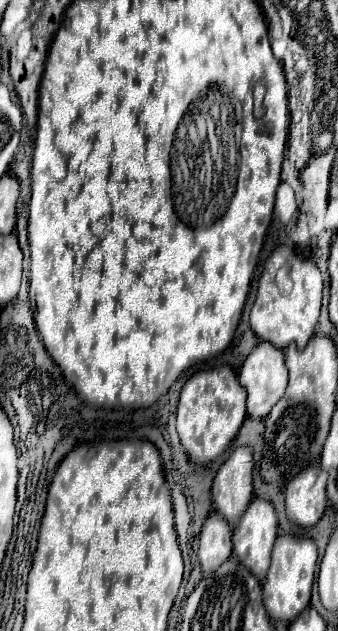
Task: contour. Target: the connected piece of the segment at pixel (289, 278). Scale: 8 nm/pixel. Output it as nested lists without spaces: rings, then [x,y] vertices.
[[[276,246],[264,264],[258,282],[258,296],[250,312],[250,326],[260,340],[276,344],[284,350],[288,344],[304,348],[314,336],[322,306],[322,274],[312,260],[300,258],[288,246]]]

